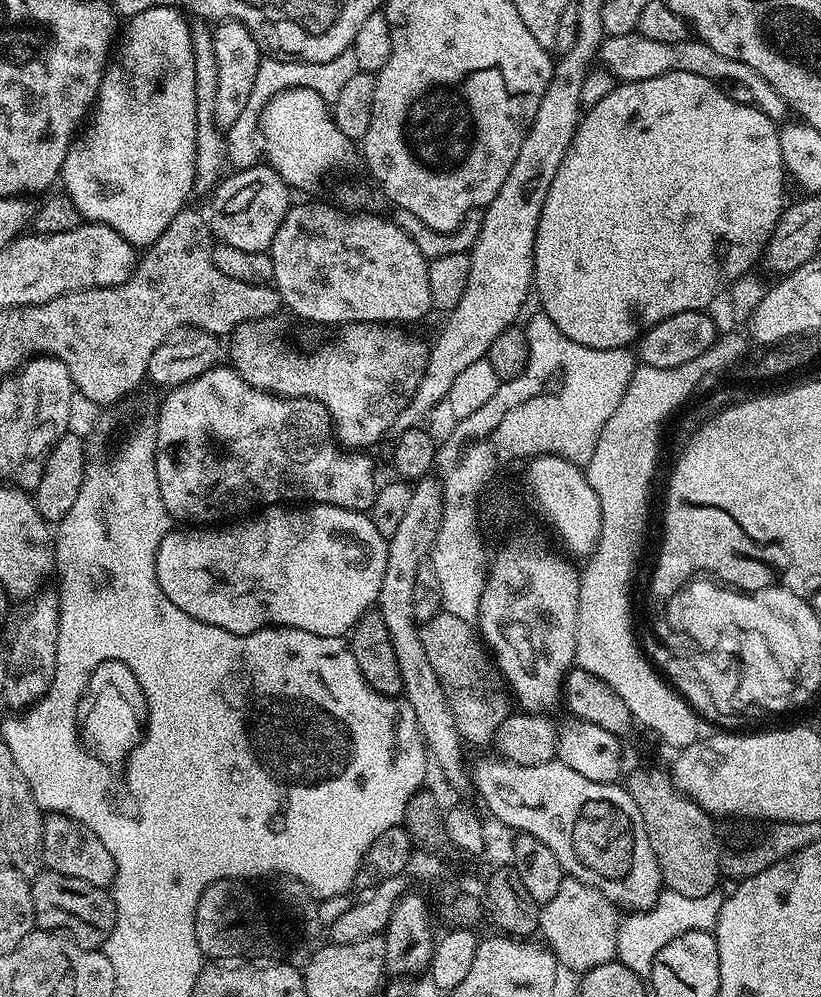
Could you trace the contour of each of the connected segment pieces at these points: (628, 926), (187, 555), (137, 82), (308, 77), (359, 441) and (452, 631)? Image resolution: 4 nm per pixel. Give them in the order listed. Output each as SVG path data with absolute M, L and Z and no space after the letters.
M661 891L654 907L644 912L632 912L621 919L616 947L620 963L634 970L634 974L647 977L654 966L654 958L658 958L658 950L662 950L666 942L674 942L678 934L686 934L690 930L712 932L723 905L724 896L719 891L702 894L702 898L686 898L686 894Z
M329 504L268 506L247 518L240 518L235 522L225 523L223 526L180 526L168 532L166 538L162 538L162 542L158 546L156 581L158 586L162 586L162 594L166 594L166 598L170 598L170 602L174 602L174 606L178 606L178 610L186 610L186 614L190 614L190 618L198 618L198 622L206 622L210 628L230 630L234 634L250 634L275 626L306 630L310 634L319 636L347 637L357 622L363 618L365 612L376 604L378 594L382 590L382 574L386 574L387 553L388 541L385 536L378 534L378 526L374 526L368 512L355 512Z
M151 8L150 10L140 12L138 15L131 17L131 19L125 23L128 24L125 28L123 25L122 31L118 36L118 43L114 48L114 55L109 59L108 66L104 70L104 77L102 78L100 89L96 95L96 102L90 112L90 123L73 139L72 145L68 147L66 162L60 171L62 184L64 180L63 191L72 199L74 206L78 206L81 217L88 222L110 226L118 234L122 234L122 238L126 238L126 242L130 242L133 246L147 246L153 244L154 241L168 229L170 222L174 218L174 214L181 212L189 203L188 196L191 197L193 195L194 158L196 157L194 50L190 42L192 30L189 21L187 19L184 21L184 19L186 19L185 13L175 8Z
M352 51L338 54L338 58L330 58L330 62L302 62L301 60L285 60L271 54L265 55L258 66L258 74L254 78L254 86L250 90L250 99L242 115L226 130L228 138L228 162L233 169L253 168L261 163L264 153L263 134L258 127L260 113L268 104L268 100L288 88L309 88L321 95L327 102L336 99L338 90L346 86L346 81L354 78L360 72L358 58L354 58Z
M271 319L252 320L249 324L243 324L234 329L230 334L230 341L226 348L227 355L230 357L231 367L235 368L236 373L246 382L250 382L250 386L260 388L264 392L270 392L273 396L305 396L311 400L322 402L322 406L326 406L328 413L332 415L334 425L334 436L337 441L345 449L348 450L368 450L371 444L376 444L384 435L392 432L394 422L398 418L398 414L402 414L402 410L410 402L410 398L414 398L414 394L418 390L418 382L422 382L422 374L426 374L426 362L428 361L429 345L423 344L416 336L411 336L411 331L405 330L400 326L389 326L386 324L350 324L339 329L340 337L332 340L329 344L324 344L321 348L316 348L313 352L295 352L292 348L284 345L284 340L280 336L276 336L276 328L272 325Z
M441 610L434 618L423 621L419 625L422 646L430 657L430 666L434 666L434 674L438 674L438 682L446 694L446 702L450 702L450 710L454 714L456 728L460 731L460 739L465 745L493 743L498 726L506 722L510 715L510 689L500 675L500 669L490 659L490 653L477 629L471 623L462 621L454 615Z

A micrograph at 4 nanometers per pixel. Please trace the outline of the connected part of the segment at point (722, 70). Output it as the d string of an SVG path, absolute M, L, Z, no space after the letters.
M636 32L622 34L621 36L608 36L600 45L598 60L607 68L617 81L645 80L661 76L667 72L685 72L686 74L698 74L698 78L723 82L733 80L743 82L750 90L754 90L754 105L763 110L771 120L783 121L784 115L789 115L790 109L785 100L766 82L766 78L759 76L750 66L738 62L734 58L726 58L718 54L718 50L710 50L701 40L689 38L682 42L653 42L651 38L639 35Z

